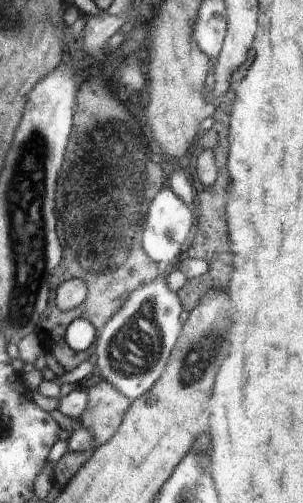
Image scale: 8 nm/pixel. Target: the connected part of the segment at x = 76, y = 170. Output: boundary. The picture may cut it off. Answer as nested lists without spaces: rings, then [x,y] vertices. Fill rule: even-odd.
[[[105,53],[97,62],[84,70],[75,99],[73,114],[73,135],[69,135],[69,147],[65,147],[65,163],[61,167],[57,187],[55,187],[55,213],[57,213],[57,235],[61,235],[61,251],[63,259],[57,265],[50,279],[49,301],[47,309],[39,317],[36,333],[39,345],[44,353],[51,353],[61,367],[69,372],[94,353],[95,346],[84,352],[73,351],[64,338],[66,327],[76,318],[87,318],[93,327],[103,327],[105,323],[121,309],[131,291],[151,283],[157,278],[162,268],[156,264],[142,247],[141,235],[145,229],[145,219],[149,215],[149,201],[159,189],[167,184],[167,170],[163,173],[163,165],[159,165],[160,155],[151,154],[149,143],[145,143],[145,131],[137,125],[135,117],[129,113],[125,103],[115,95],[113,77],[117,75],[115,65],[107,65],[103,61],[111,53]],[[81,279],[87,285],[85,301],[71,311],[59,311],[55,301],[58,286],[65,280]]]

